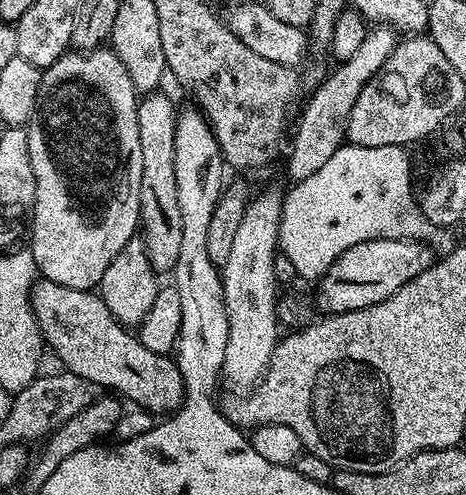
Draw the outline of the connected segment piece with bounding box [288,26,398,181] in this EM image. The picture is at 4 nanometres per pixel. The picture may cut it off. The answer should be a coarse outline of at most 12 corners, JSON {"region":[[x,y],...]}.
{"region":[[369,27],[362,46],[311,89],[288,172],[293,181],[345,143],[362,86],[390,58],[396,29]]}

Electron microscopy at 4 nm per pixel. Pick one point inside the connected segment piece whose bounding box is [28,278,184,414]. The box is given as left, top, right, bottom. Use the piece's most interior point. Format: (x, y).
(76, 325)

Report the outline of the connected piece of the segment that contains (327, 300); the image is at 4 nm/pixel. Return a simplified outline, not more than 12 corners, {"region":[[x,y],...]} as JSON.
{"region":[[363,240],[320,277],[325,313],[374,306],[434,262],[419,240]]}

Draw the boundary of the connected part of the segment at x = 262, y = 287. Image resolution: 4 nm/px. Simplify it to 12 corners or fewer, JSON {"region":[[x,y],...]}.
{"region":[[284,192],[255,193],[222,266],[222,376],[260,383],[277,339]]}

